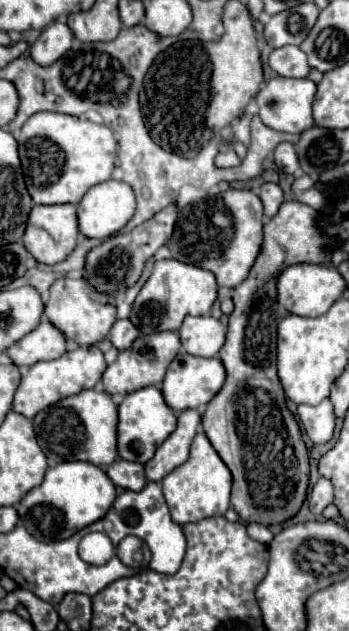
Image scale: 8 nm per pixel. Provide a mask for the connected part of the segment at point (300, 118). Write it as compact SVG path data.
M272 78L270 82L264 84L264 88L258 92L256 102L258 102L258 116L262 122L274 130L280 132L290 132L290 134L302 134L304 130L314 126L312 118L312 100L316 94L316 84L308 78L304 80L294 80L294 78Z

